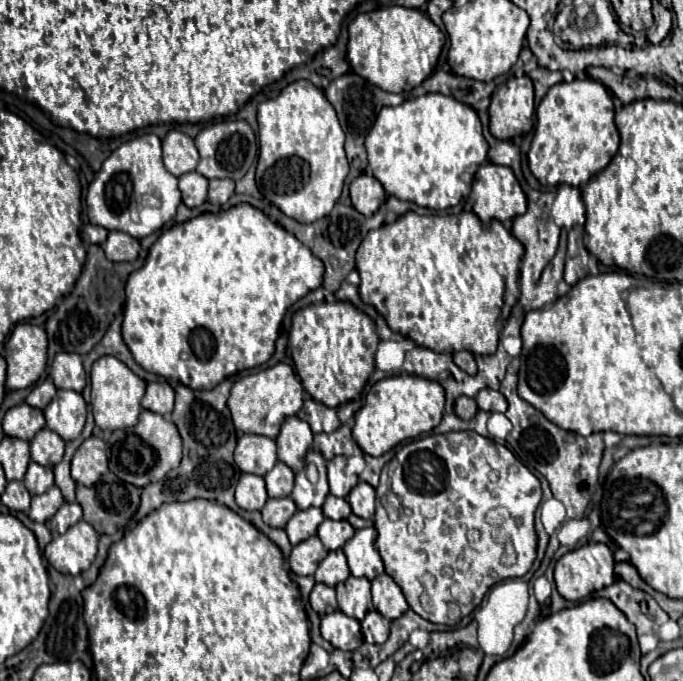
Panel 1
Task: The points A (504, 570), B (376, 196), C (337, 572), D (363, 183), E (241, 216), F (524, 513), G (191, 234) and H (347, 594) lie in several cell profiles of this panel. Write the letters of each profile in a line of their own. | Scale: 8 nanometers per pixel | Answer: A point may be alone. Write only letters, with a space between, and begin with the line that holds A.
A F
B D
C
E G
H

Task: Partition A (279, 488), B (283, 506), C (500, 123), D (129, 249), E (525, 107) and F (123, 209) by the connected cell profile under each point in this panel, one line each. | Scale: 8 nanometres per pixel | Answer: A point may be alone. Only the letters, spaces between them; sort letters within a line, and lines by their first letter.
A
B
C E
D
F

